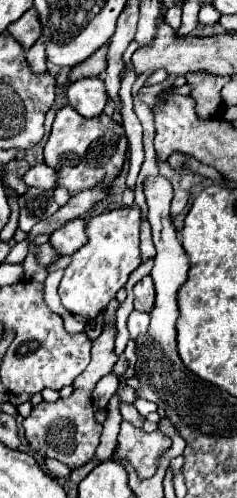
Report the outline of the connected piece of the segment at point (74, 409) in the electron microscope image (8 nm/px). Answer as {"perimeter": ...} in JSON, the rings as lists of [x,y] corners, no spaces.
{"perimeter":[[[104,324],[102,334],[94,340],[92,344],[92,360],[86,366],[86,370],[74,380],[74,392],[70,398],[60,398],[58,402],[50,404],[50,402],[40,402],[38,406],[32,408],[30,416],[24,418],[22,426],[24,426],[24,436],[28,440],[28,444],[48,456],[48,458],[56,458],[62,464],[70,466],[72,470],[84,466],[86,462],[90,462],[94,458],[94,452],[98,448],[98,440],[102,434],[102,424],[96,422],[94,418],[94,410],[92,410],[92,390],[96,386],[96,382],[110,374],[110,370],[114,368],[118,356],[114,352],[114,338],[116,338],[116,328]]]}

